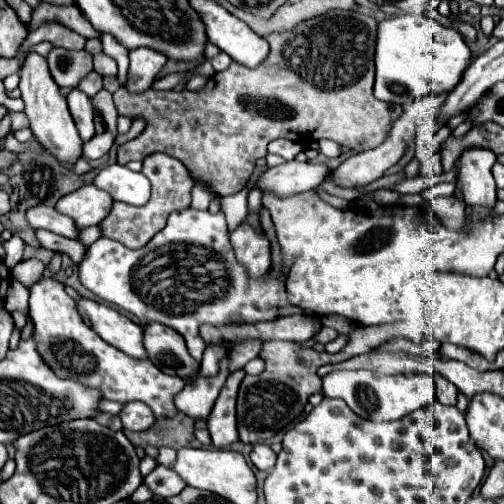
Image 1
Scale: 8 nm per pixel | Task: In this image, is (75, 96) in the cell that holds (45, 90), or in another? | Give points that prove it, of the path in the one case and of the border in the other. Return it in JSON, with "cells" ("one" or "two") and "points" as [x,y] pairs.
{"cells":"two","points":[[66,99],[70,113],[72,114],[72,119],[74,120],[76,127],[78,128],[78,133],[80,134],[82,141],[85,142]]}

